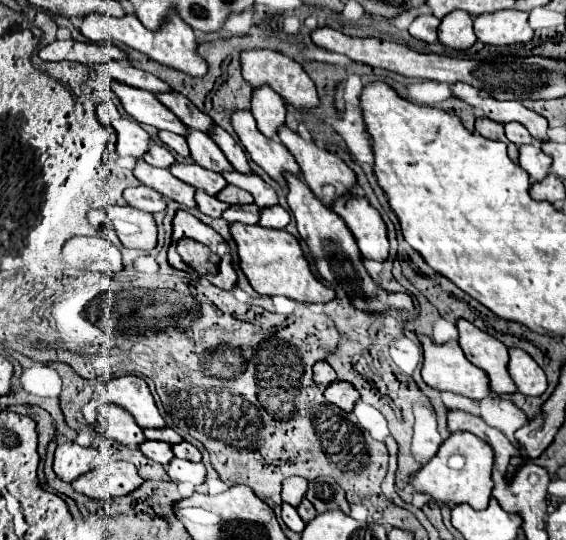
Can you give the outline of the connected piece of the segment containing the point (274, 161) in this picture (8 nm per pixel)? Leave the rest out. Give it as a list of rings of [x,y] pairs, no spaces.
[[[239,109],[231,113],[231,125],[241,141],[241,145],[247,149],[249,157],[279,185],[285,185],[283,171],[289,169],[291,173],[299,175],[297,163],[293,161],[293,155],[281,145],[279,139],[267,139],[255,125],[251,111]]]

